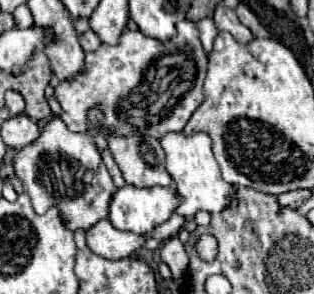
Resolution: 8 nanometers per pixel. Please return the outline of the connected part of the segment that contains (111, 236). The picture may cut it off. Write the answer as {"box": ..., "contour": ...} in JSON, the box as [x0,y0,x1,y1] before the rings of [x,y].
{"box":[86,219,146,259],"contour":[[[108,219],[98,221],[92,229],[88,229],[86,241],[88,241],[88,247],[104,259],[132,257],[134,253],[144,249],[144,243],[146,243],[144,235],[120,233],[118,229],[112,227]]]}

